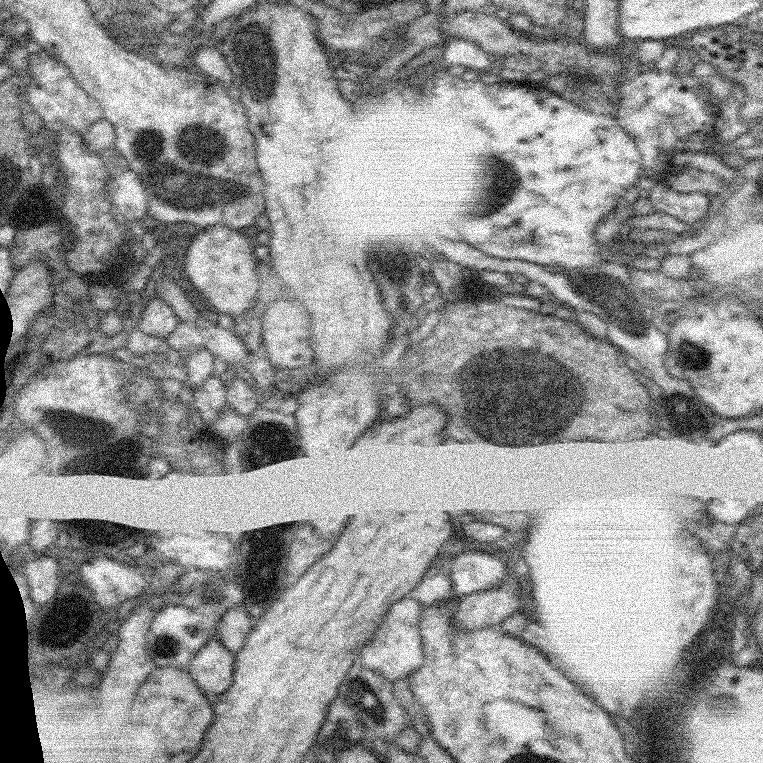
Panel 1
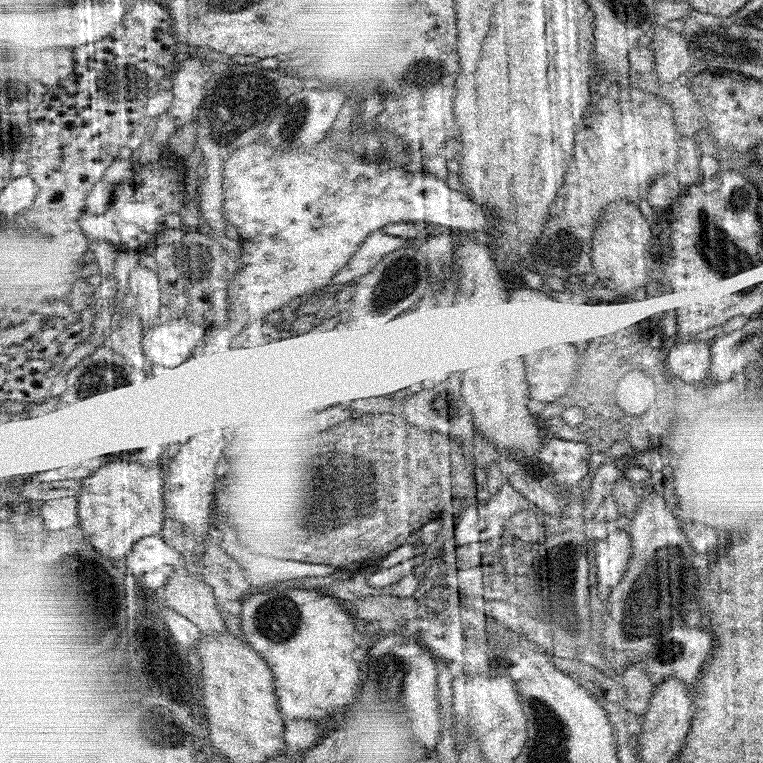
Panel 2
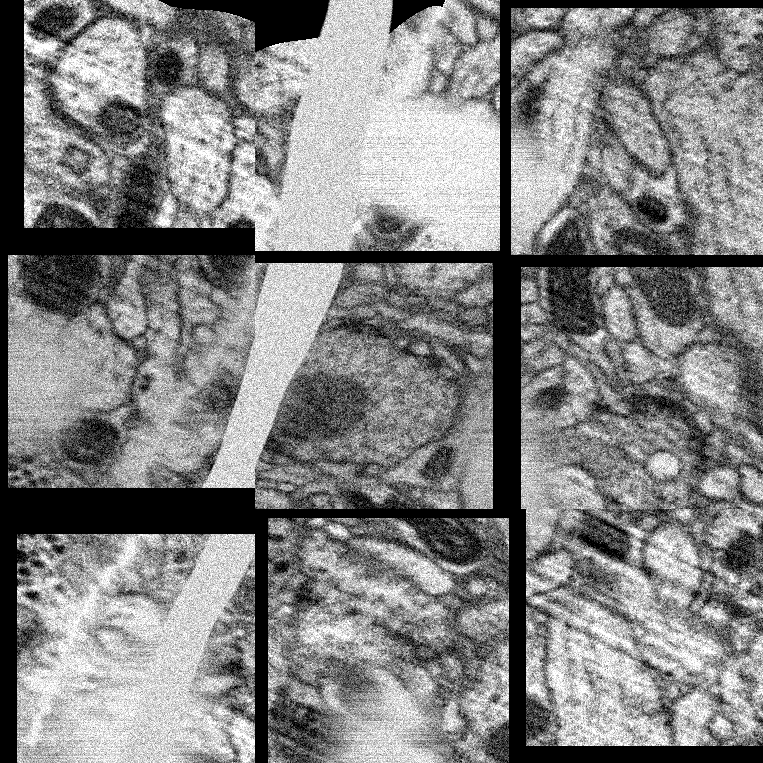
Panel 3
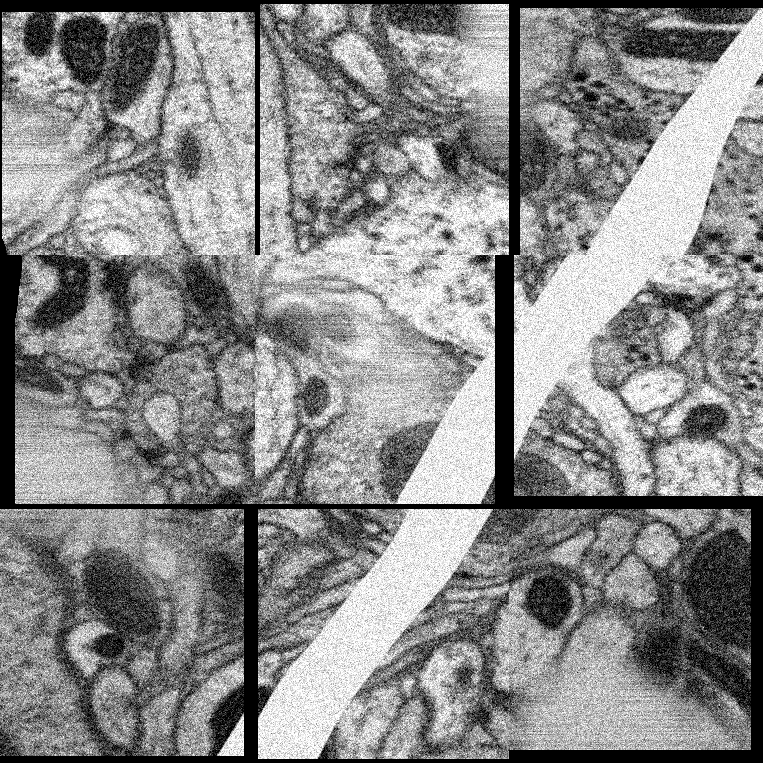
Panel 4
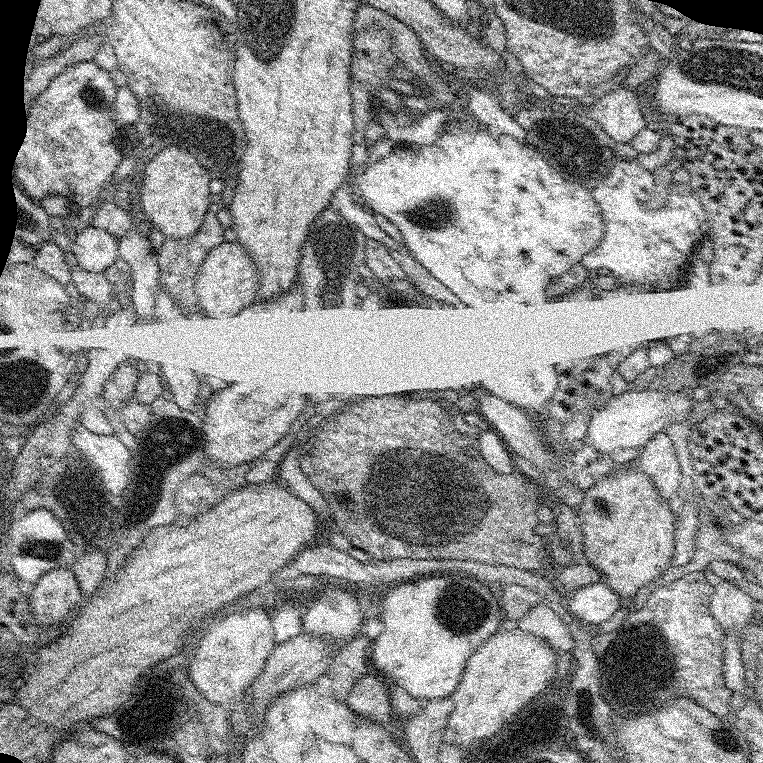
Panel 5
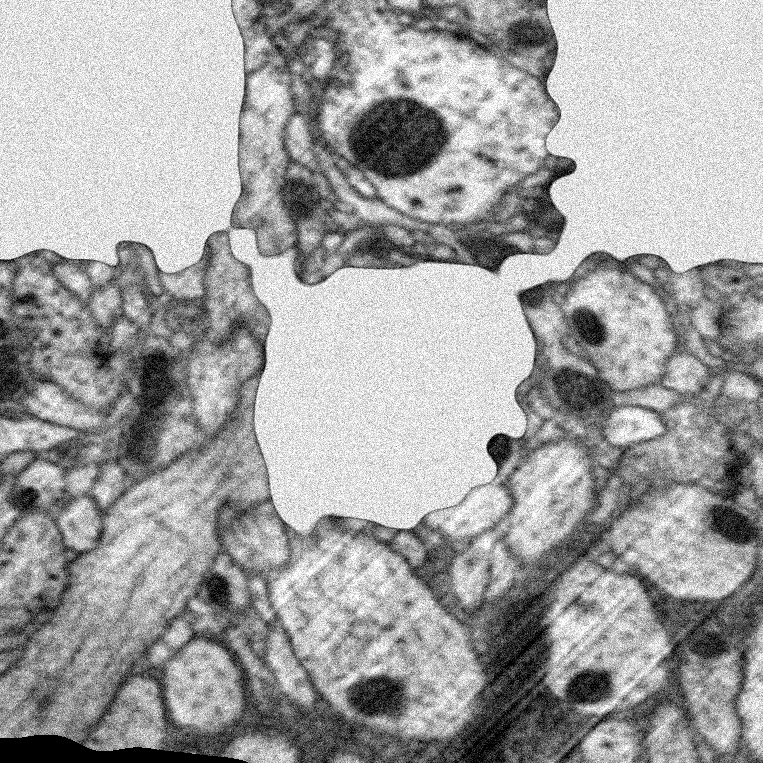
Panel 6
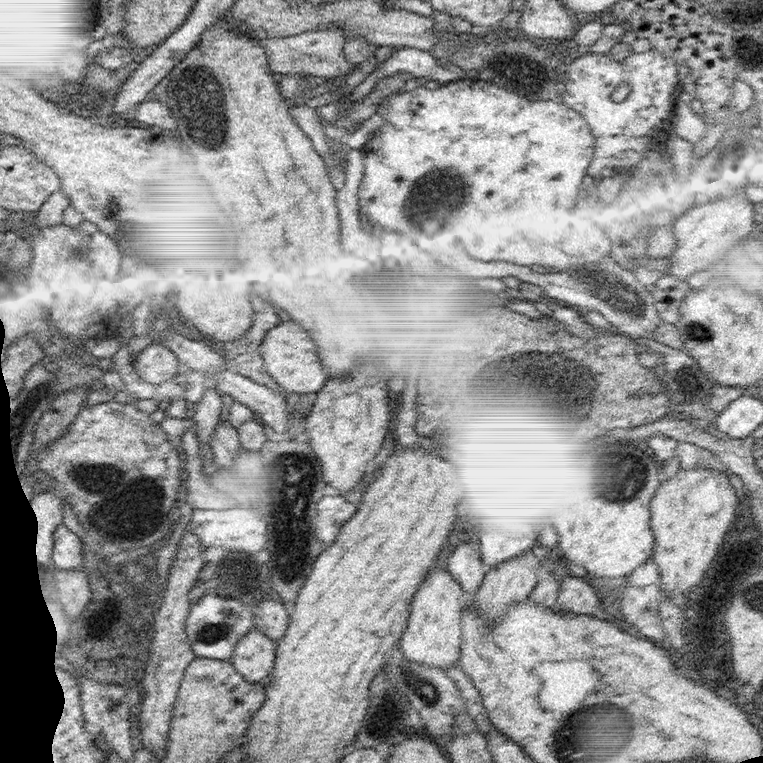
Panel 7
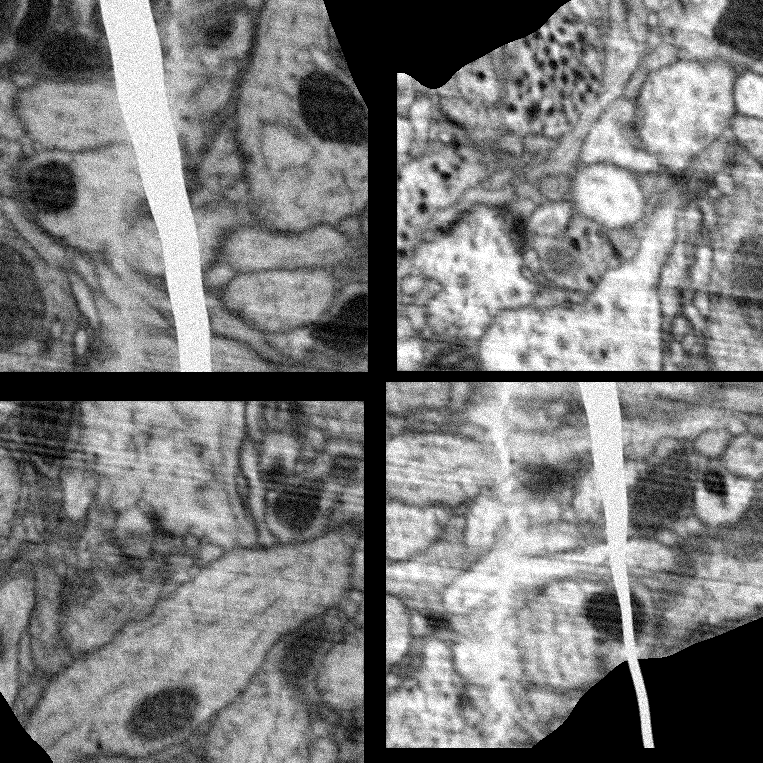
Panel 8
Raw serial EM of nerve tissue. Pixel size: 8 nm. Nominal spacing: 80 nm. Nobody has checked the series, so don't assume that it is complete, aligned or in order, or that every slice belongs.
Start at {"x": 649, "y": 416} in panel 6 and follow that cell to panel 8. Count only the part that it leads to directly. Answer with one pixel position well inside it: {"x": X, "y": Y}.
{"x": 754, "y": 96}

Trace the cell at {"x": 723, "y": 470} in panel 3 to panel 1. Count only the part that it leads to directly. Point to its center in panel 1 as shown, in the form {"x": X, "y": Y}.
{"x": 158, "y": 319}

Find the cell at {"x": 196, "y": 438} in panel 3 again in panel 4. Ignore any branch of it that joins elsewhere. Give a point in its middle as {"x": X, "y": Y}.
{"x": 661, "y": 387}

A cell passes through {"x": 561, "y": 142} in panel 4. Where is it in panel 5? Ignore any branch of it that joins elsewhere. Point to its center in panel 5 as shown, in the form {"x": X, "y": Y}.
{"x": 617, "y": 111}

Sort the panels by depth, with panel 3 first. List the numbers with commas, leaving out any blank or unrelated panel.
3, 2, 4, 8, 5, 7, 1, 6

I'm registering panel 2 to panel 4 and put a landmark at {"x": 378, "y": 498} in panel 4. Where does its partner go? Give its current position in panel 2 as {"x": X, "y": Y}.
{"x": 389, "y": 513}

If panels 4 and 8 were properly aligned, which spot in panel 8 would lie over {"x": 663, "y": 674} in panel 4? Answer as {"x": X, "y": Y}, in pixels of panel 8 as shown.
{"x": 69, "y": 45}

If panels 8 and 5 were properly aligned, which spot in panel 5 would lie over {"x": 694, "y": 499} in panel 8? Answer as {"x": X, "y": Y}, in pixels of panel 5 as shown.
{"x": 56, "y": 524}

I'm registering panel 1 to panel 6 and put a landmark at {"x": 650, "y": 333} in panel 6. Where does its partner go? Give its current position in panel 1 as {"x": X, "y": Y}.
{"x": 754, "y": 349}

